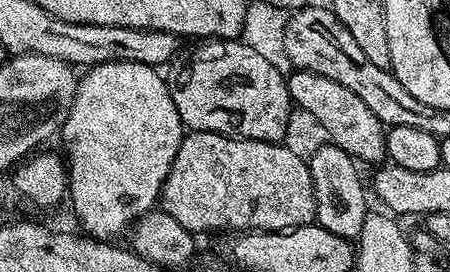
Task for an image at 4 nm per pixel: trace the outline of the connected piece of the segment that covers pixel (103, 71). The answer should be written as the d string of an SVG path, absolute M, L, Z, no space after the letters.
M109 61L103 65L95 65L85 70L86 78L77 82L74 91L74 102L70 108L70 114L66 116L66 121L62 124L60 138L66 144L65 160L68 162L68 201L74 204L74 213L78 216L78 221L83 225L85 232L89 236L99 241L110 241L118 239L118 236L125 234L133 226L134 222L143 213L151 212L159 204L162 184L166 181L168 171L178 154L178 148L182 145L184 136L184 126L180 115L174 106L174 100L170 94L170 85L162 82L162 77L157 68L140 63L128 63L127 61Z

